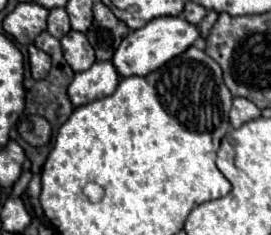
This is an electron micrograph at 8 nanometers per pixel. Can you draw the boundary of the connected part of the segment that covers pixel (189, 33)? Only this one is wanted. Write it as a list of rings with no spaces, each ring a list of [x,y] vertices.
[[[177,16],[155,18],[149,24],[145,24],[143,28],[133,30],[121,42],[121,46],[115,50],[111,62],[113,62],[113,66],[115,66],[115,70],[121,78],[125,78],[125,76],[147,76],[149,72],[153,72],[159,66],[163,66],[165,62],[169,62],[173,56],[179,56],[181,52],[185,52],[197,38],[199,38],[199,28],[189,24],[183,18],[177,18]]]

